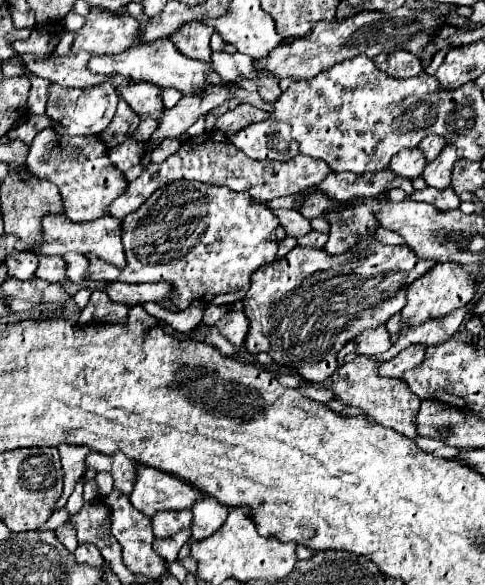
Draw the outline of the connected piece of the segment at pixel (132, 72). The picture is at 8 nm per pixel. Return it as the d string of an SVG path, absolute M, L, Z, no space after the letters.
M157 39L151 43L141 43L139 47L127 49L117 55L101 55L101 57L93 55L89 61L89 69L93 73L119 73L125 77L133 77L135 81L153 83L163 89L173 87L181 95L185 95L185 93L191 93L193 89L201 89L201 85L211 85L207 77L211 75L213 65L209 65L209 61L195 61L181 55L169 39Z

